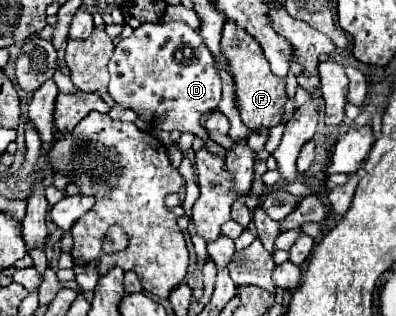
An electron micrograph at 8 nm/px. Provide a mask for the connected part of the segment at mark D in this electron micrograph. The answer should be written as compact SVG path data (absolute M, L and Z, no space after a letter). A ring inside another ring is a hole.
M182 21L144 23L116 45L108 71L108 91L118 105L130 107L138 115L150 115L162 131L178 129L180 133L188 131L198 135L210 153L225 156L226 150L208 138L206 129L200 127L200 117L216 109L222 99L222 81L214 67L214 57L202 43L198 31Z

